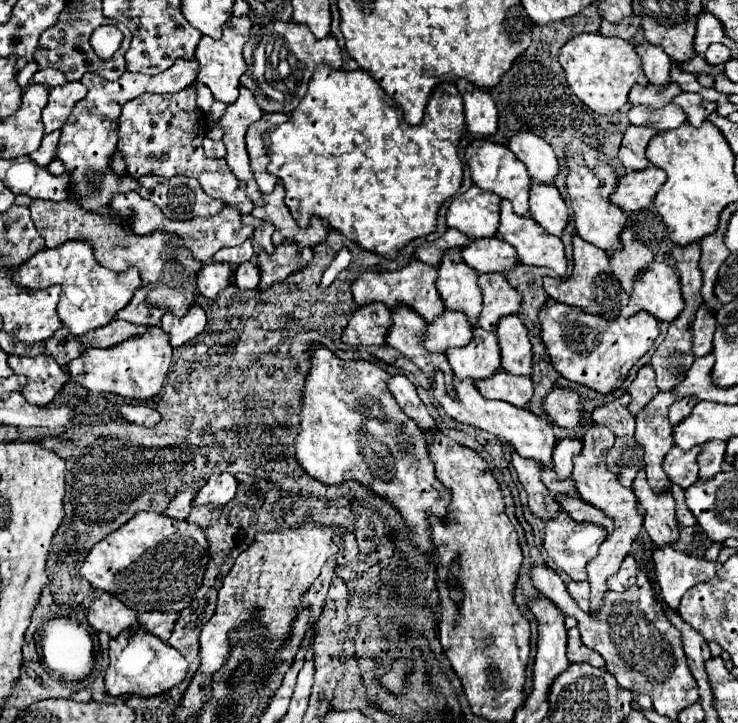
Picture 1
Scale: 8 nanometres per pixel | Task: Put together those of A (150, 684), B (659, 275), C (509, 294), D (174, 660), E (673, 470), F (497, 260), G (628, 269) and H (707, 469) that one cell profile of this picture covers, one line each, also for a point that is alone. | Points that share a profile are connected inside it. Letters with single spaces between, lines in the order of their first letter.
A D
B
C
E
F
G
H

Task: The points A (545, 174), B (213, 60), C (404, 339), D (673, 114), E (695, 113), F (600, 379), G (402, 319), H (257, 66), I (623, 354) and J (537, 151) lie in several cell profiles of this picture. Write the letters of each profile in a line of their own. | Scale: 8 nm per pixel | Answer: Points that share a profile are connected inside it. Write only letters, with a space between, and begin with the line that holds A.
A J
B
C G
D
E
F I
H

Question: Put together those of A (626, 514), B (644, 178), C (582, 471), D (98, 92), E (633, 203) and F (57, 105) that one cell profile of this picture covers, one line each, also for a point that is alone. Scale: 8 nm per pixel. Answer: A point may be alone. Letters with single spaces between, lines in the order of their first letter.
A C
B E
D
F

